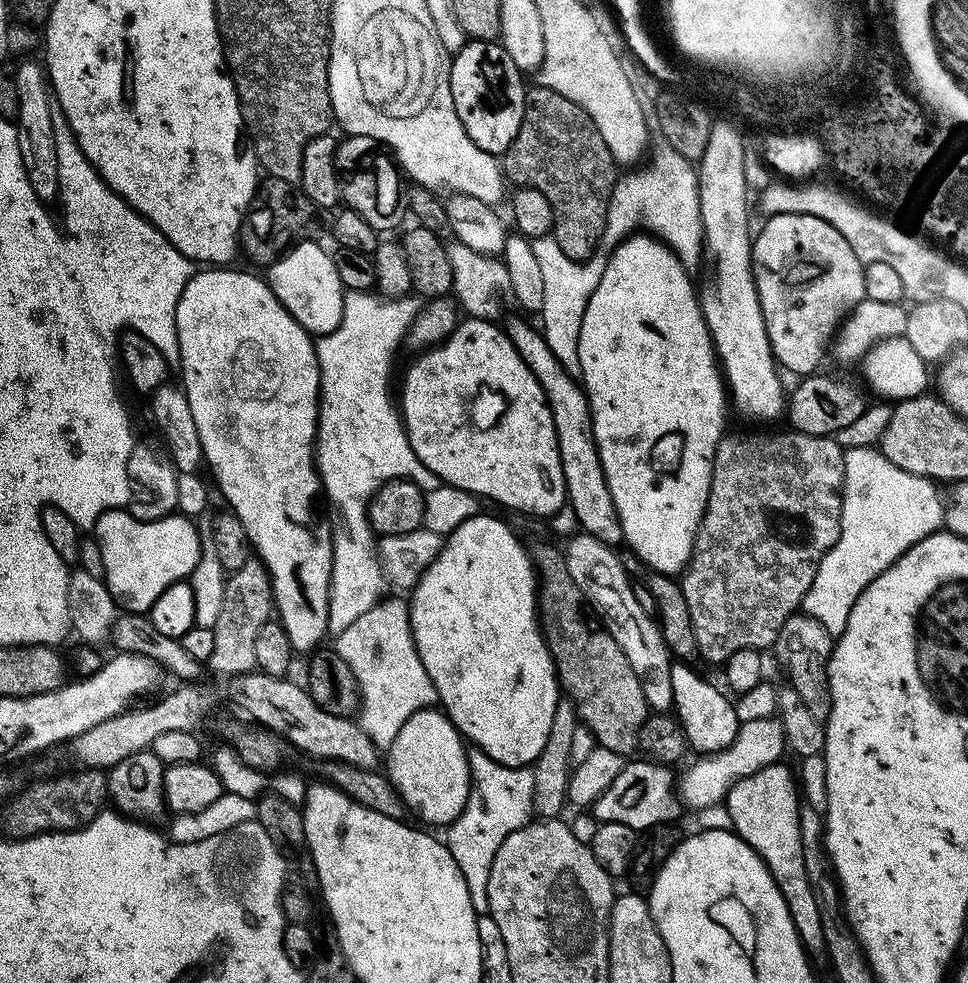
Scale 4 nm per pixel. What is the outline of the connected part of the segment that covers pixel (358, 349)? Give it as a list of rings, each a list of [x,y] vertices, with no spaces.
[[[375,291],[370,292],[350,292],[344,293],[344,317],[341,324],[337,326],[332,333],[326,333],[325,336],[319,337],[315,341],[316,357],[320,363],[320,423],[316,425],[316,471],[320,474],[320,482],[324,486],[327,499],[336,503],[336,508],[340,511],[340,520],[344,523],[344,540],[340,538],[333,539],[332,542],[332,585],[330,586],[330,599],[328,599],[328,631],[333,637],[342,634],[342,630],[347,630],[358,618],[362,618],[362,614],[366,614],[366,610],[374,610],[374,606],[385,599],[384,592],[390,588],[390,580],[384,570],[384,565],[380,563],[378,555],[378,540],[372,530],[372,524],[368,520],[368,504],[372,500],[373,494],[379,490],[388,480],[399,480],[407,478],[416,481],[421,486],[432,486],[437,483],[438,477],[436,473],[429,470],[427,464],[423,463],[416,451],[412,449],[411,442],[408,441],[408,431],[404,428],[404,422],[401,413],[398,411],[397,405],[388,397],[388,371],[392,368],[392,355],[400,348],[400,342],[407,337],[409,328],[416,320],[422,309],[422,300],[419,295],[409,294],[407,296],[398,296],[395,298],[385,298],[383,295],[377,294]]]

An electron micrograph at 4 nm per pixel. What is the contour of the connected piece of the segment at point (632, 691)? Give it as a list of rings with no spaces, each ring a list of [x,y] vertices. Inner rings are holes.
[[[540,544],[531,549],[530,555],[538,577],[538,619],[548,652],[556,663],[556,678],[560,681],[563,695],[574,702],[581,725],[595,733],[599,747],[614,750],[614,754],[625,758],[631,757],[631,752],[635,753],[640,747],[640,731],[650,715],[646,694],[642,694],[642,682],[638,682],[638,674],[634,674],[630,658],[622,654],[622,646],[618,646],[616,639],[594,615],[583,590],[570,576],[563,551],[552,544]]]

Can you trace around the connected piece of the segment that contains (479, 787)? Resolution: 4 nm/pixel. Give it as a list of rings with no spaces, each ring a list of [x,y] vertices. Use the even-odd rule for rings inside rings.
[[[475,746],[468,748],[468,765],[472,771],[472,789],[462,814],[455,822],[447,825],[446,843],[458,870],[462,870],[466,878],[472,905],[484,910],[488,907],[486,886],[490,882],[490,866],[498,846],[502,846],[510,833],[533,819],[534,774],[528,766],[511,768],[494,762],[494,758]]]

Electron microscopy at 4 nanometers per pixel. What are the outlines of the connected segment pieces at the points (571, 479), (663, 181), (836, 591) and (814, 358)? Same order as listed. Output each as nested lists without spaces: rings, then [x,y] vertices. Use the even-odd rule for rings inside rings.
[[[523,315],[505,317],[504,329],[518,354],[530,367],[531,372],[539,380],[544,396],[551,407],[555,422],[556,437],[559,442],[559,456],[562,458],[563,476],[566,498],[587,535],[598,538],[608,547],[621,545],[624,531],[614,506],[613,495],[610,494],[606,482],[605,471],[602,470],[600,451],[593,436],[592,408],[583,385],[563,367],[557,356],[550,350],[541,331],[533,328],[524,320]]]
[[[669,143],[661,145],[653,149],[650,162],[642,170],[627,171],[630,173],[623,173],[616,181],[607,210],[607,220],[612,220],[612,224],[606,222],[602,244],[605,249],[611,250],[641,229],[638,227],[645,226],[645,231],[668,244],[685,268],[694,270],[704,258],[699,173],[693,161],[684,158]]]
[[[876,402],[874,406],[865,407],[861,417],[836,432],[834,437],[840,447],[848,448],[844,454],[844,486],[840,501],[840,537],[838,542],[820,560],[818,570],[814,574],[814,582],[804,596],[803,611],[809,616],[818,618],[822,626],[833,636],[838,638],[846,630],[846,618],[850,618],[850,610],[854,602],[858,602],[858,594],[882,574],[906,550],[910,550],[922,538],[941,531],[945,527],[944,509],[945,497],[935,483],[927,476],[915,476],[890,462],[876,445],[889,425],[893,407],[886,402]]]
[[[778,213],[776,215],[769,215],[764,221],[766,222],[761,226],[760,233],[757,231],[752,241],[752,274],[756,277],[756,289],[758,290],[758,298],[760,299],[760,309],[766,322],[766,334],[770,338],[772,355],[775,356],[777,365],[784,370],[789,368],[790,371],[797,372],[797,377],[803,378],[815,373],[819,369],[816,367],[823,362],[824,351],[827,348],[829,351],[840,325],[860,305],[861,300],[865,299],[864,265],[855,256],[850,242],[843,237],[843,234],[836,230],[829,221],[824,221],[820,217],[811,216],[808,213]]]

